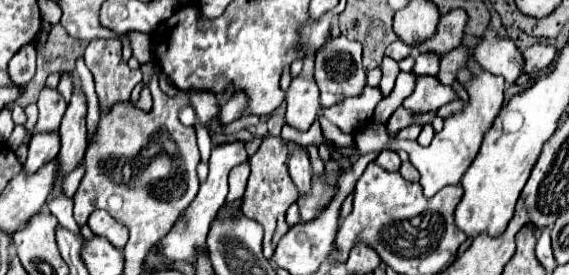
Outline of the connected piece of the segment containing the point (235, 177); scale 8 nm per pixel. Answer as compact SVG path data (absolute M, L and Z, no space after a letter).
M244 161L244 163L236 165L236 167L230 171L230 177L228 177L228 183L230 183L230 193L228 193L228 197L226 197L226 205L230 205L230 201L238 201L238 199L244 195L248 175L250 175L248 161Z

